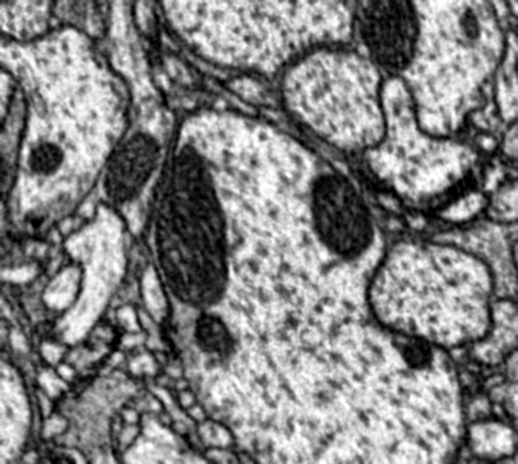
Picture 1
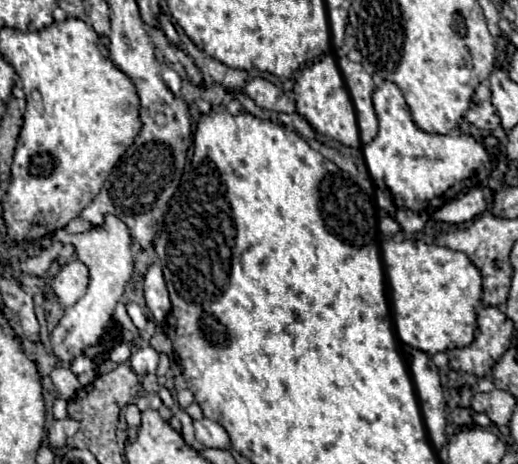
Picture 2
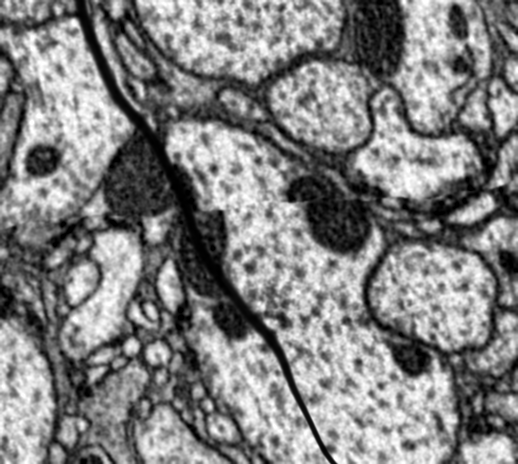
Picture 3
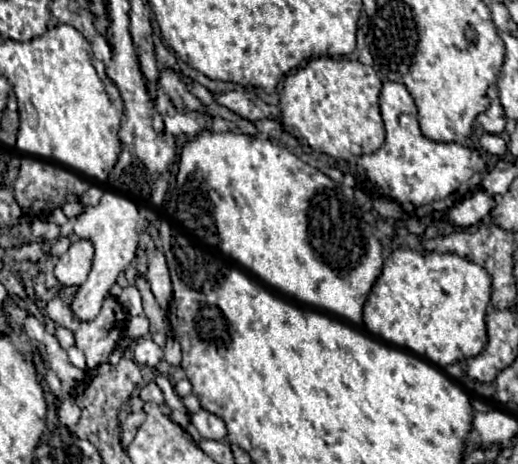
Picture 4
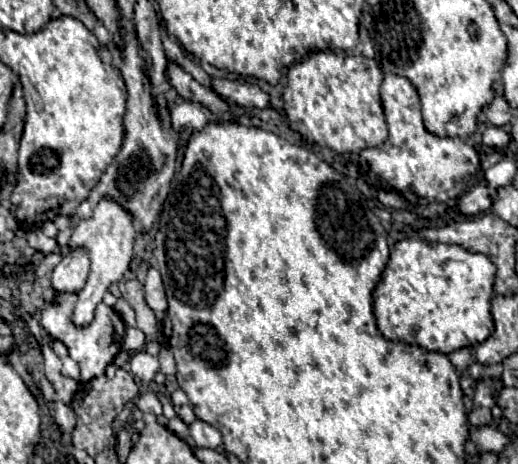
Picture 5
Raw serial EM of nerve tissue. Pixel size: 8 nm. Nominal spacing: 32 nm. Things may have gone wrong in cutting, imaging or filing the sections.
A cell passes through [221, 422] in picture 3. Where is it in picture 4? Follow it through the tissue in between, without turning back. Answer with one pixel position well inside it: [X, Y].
[210, 427]

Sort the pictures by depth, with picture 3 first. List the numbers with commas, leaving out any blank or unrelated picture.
3, 2, 1, 4, 5

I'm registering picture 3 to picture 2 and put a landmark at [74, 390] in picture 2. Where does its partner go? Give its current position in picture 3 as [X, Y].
[86, 386]

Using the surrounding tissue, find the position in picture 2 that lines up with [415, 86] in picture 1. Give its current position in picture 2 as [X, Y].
[407, 89]

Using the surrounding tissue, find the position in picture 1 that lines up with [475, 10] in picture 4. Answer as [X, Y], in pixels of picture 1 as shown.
[475, 3]

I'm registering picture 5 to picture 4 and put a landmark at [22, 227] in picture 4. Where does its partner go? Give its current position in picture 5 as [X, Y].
[16, 240]

